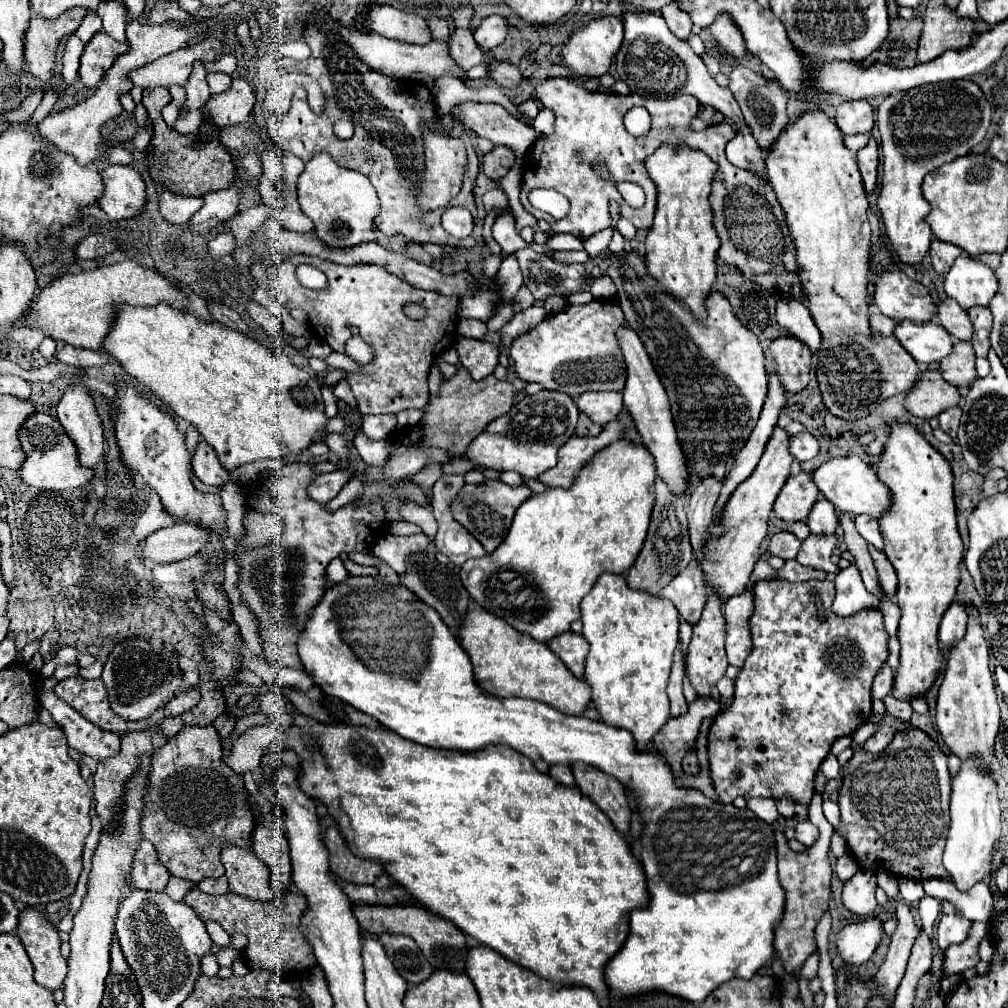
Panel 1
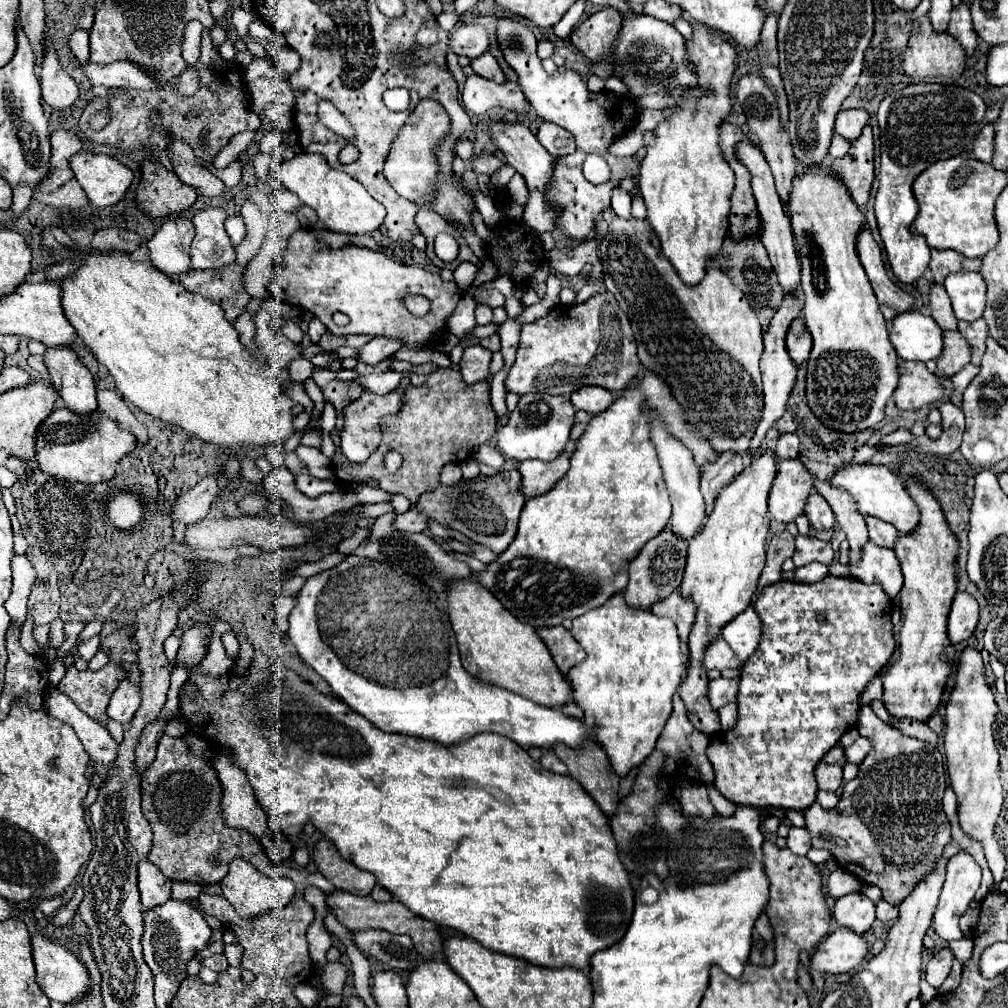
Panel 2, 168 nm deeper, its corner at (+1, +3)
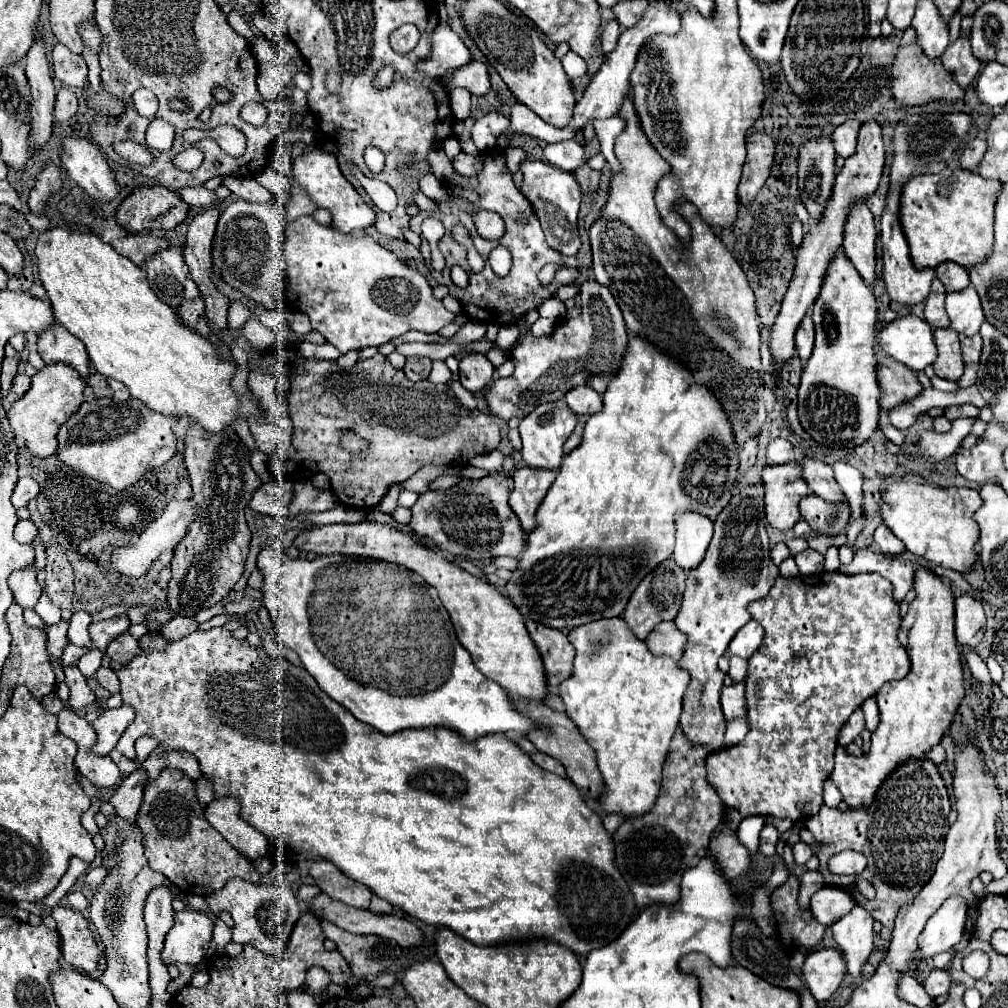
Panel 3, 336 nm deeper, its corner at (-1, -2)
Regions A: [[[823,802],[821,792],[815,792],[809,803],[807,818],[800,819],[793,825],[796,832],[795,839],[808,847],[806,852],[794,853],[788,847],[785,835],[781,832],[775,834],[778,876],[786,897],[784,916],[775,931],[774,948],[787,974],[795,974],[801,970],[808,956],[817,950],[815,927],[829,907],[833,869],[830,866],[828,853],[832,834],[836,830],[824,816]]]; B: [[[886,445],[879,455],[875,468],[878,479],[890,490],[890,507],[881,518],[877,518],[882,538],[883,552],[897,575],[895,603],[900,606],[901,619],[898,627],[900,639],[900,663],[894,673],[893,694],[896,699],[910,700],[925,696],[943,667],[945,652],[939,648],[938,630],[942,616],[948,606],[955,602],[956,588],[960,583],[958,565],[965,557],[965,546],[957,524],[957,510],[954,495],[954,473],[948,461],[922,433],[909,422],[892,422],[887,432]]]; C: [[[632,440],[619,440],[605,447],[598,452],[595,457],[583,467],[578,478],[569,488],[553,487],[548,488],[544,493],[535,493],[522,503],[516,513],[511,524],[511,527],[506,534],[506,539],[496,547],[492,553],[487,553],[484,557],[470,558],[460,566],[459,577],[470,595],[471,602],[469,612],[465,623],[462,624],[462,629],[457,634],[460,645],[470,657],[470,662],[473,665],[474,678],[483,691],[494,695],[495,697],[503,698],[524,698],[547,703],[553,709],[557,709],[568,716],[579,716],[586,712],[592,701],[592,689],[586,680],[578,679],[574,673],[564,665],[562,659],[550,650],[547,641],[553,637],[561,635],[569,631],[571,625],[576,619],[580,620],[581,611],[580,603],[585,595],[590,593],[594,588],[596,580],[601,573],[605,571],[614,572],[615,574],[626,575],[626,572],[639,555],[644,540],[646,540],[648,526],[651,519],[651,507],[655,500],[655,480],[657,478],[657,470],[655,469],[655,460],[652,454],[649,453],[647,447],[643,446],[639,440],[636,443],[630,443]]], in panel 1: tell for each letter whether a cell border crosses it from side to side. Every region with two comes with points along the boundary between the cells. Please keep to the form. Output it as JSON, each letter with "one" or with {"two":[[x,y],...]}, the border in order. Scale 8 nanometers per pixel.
{"A":{"two":[[808,817],[818,832],[816,840],[808,848]]},"B":"one","C":{"two":[[472,601],[495,616],[502,618],[515,629],[526,632],[537,640],[546,643]]}}

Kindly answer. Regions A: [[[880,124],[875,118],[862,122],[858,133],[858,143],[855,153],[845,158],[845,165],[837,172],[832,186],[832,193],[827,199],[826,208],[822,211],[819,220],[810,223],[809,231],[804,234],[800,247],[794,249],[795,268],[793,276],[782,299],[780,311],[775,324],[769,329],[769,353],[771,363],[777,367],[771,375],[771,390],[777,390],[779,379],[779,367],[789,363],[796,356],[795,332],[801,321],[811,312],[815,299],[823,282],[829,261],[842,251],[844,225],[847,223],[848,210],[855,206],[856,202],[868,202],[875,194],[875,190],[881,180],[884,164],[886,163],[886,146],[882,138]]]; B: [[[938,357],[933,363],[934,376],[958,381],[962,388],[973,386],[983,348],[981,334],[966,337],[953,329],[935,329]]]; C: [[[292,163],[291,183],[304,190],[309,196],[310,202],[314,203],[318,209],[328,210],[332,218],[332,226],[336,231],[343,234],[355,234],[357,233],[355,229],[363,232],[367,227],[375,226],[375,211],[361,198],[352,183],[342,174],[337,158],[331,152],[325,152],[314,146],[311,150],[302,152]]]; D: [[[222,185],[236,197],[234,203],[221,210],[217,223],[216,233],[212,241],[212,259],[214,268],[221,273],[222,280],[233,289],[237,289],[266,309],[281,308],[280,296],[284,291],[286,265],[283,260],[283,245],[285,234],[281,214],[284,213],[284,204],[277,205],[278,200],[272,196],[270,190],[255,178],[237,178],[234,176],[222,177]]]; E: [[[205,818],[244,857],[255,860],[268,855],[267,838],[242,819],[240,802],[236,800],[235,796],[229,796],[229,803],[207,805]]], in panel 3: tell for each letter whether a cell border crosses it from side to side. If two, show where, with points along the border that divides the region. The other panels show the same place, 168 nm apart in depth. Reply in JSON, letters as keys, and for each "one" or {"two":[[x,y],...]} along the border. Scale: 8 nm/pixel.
{"A":"one","B":{"two":[[958,334],[963,361],[963,371],[958,380]]},"C":"one","D":{"two":[[273,197],[263,203],[236,199]]},"E":"one"}

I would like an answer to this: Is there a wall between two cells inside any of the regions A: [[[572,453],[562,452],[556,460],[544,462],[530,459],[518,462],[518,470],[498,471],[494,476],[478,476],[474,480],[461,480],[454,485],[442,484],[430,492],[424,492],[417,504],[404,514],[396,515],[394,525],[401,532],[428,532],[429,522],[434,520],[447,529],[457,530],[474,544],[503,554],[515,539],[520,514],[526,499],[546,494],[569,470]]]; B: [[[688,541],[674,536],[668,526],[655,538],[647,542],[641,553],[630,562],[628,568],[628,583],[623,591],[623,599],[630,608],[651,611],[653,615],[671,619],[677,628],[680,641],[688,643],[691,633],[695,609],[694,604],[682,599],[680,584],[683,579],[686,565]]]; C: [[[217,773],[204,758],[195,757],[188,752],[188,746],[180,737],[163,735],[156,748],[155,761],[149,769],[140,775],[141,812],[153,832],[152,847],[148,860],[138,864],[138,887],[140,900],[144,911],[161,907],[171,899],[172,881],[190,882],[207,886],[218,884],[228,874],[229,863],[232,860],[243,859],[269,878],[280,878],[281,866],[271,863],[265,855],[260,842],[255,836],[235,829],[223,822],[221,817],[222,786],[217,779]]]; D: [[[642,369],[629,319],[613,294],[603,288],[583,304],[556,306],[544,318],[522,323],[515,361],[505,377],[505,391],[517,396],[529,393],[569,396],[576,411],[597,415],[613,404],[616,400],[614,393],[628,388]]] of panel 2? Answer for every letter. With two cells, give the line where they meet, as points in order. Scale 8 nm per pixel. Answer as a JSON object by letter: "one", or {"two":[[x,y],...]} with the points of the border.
{"A":{"two":[[518,470],[520,475],[519,493],[525,499]]},"B":{"two":[[679,589],[676,589],[666,598],[657,601],[650,610]]},"C":{"two":[[148,858],[160,871],[171,881]]},"D":{"two":[[613,393],[604,387],[590,384],[578,387],[568,395]]}}

